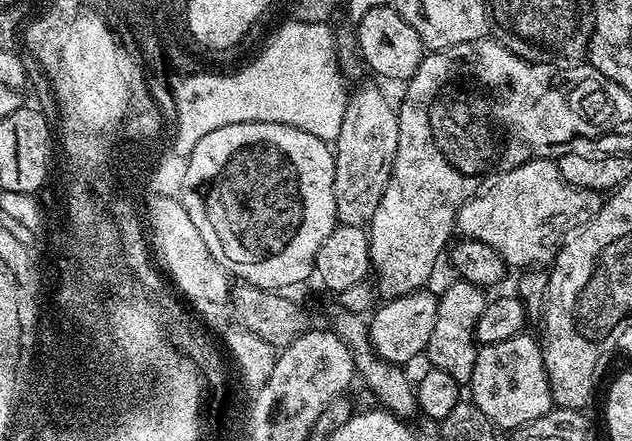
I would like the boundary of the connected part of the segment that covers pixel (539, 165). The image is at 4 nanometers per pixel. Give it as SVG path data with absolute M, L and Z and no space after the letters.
M532 159L518 165L513 171L499 174L486 188L467 200L455 217L455 229L463 232L460 234L464 238L489 243L489 247L493 247L493 251L497 251L497 255L501 255L508 266L543 267L543 264L546 266L554 262L568 234L586 225L599 214L603 202L604 198L591 189L578 189L570 185L561 175L554 160Z

